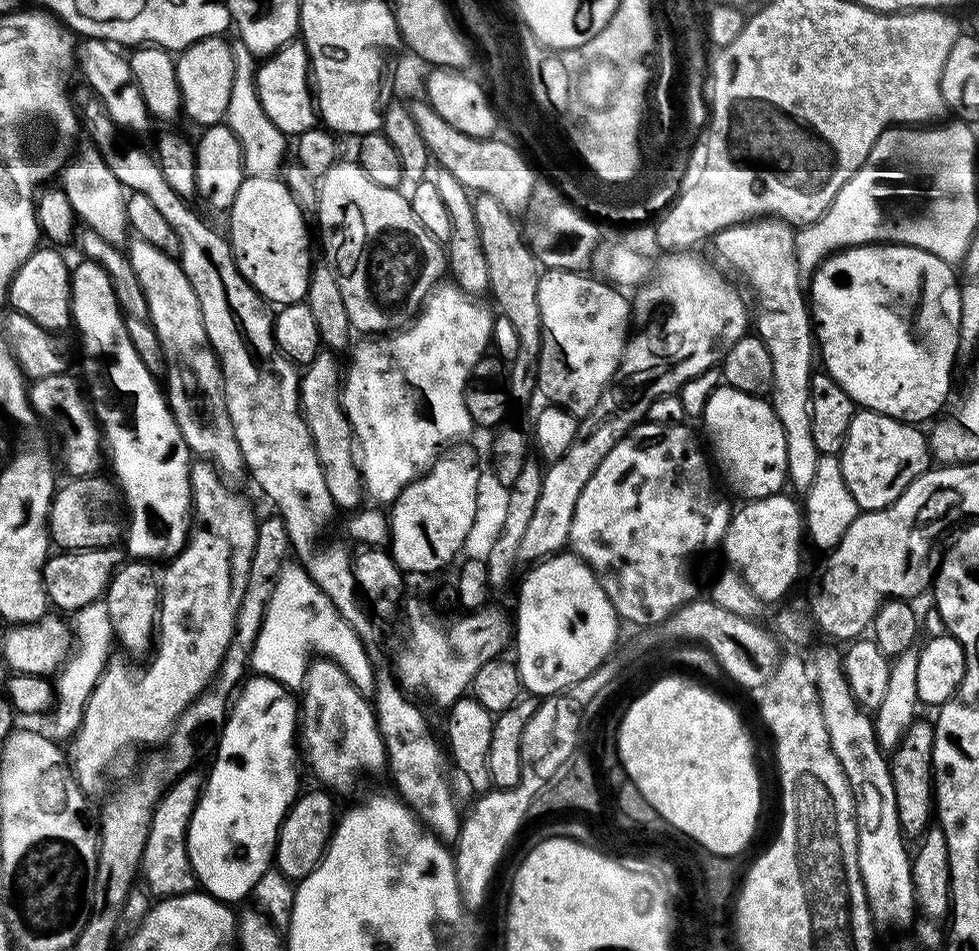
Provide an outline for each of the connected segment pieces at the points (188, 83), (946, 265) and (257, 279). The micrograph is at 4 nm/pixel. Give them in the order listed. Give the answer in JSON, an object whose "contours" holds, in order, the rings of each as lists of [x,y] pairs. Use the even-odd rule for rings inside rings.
{"contours":[[[[221,36],[202,39],[185,48],[177,59],[176,76],[179,78],[183,113],[204,128],[221,123],[230,106],[238,69],[236,70],[234,54],[226,41]]],[[[881,242],[879,244],[858,244],[854,248],[833,252],[815,272],[811,273],[810,311],[819,351],[821,348],[824,352],[832,352],[833,358],[836,359],[836,369],[834,369],[836,380],[843,388],[852,393],[853,400],[861,409],[881,412],[896,420],[921,422],[920,420],[928,419],[931,421],[937,415],[935,412],[947,402],[948,391],[952,388],[952,371],[955,370],[956,364],[958,365],[960,315],[962,314],[960,282],[957,273],[952,273],[952,268],[953,265],[949,261],[938,258],[921,248],[915,248],[909,244]]],[[[249,175],[242,182],[232,207],[232,236],[230,243],[238,257],[241,275],[248,280],[265,301],[276,306],[299,304],[307,297],[308,283],[312,280],[314,259],[312,260],[312,240],[308,237],[308,224],[304,212],[292,192],[275,175]]]]}

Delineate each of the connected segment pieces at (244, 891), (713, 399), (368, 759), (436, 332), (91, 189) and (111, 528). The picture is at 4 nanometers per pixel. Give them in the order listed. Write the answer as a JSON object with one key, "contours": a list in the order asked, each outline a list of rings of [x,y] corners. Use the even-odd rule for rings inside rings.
{"contours":[[[[249,675],[219,733],[220,757],[208,776],[208,785],[203,785],[194,815],[195,823],[200,823],[200,849],[194,852],[198,880],[218,900],[233,902],[255,893],[263,877],[269,875],[268,867],[273,867],[280,826],[298,799],[296,787],[300,784],[292,745],[295,698],[278,681]]],[[[721,386],[715,388],[704,407],[702,417],[704,428],[708,431],[708,440],[712,443],[711,455],[714,464],[720,467],[724,480],[740,496],[745,496],[745,501],[766,500],[769,496],[777,495],[781,491],[784,479],[789,479],[787,462],[787,440],[782,422],[777,418],[775,410],[767,399],[751,396],[737,388]]],[[[320,658],[313,663],[309,675],[308,692],[316,700],[318,719],[314,724],[317,737],[307,739],[306,746],[315,776],[326,787],[346,794],[358,773],[383,769],[387,765],[387,752],[371,701],[363,697],[351,675],[336,666],[335,661],[332,663],[324,659],[328,658]],[[326,756],[330,760],[326,760]]],[[[437,287],[431,293],[419,309],[415,317],[417,320],[409,328],[401,327],[391,334],[368,338],[365,344],[358,345],[352,356],[352,370],[346,374],[346,383],[342,388],[343,405],[358,445],[363,487],[380,506],[391,505],[410,481],[427,472],[445,449],[455,445],[452,444],[455,440],[466,439],[474,429],[468,409],[468,379],[472,372],[474,376],[487,353],[484,351],[493,343],[494,313],[463,288],[444,287]]],[[[95,147],[84,148],[75,157],[74,163],[63,173],[62,186],[68,193],[75,215],[85,220],[91,231],[117,246],[123,245],[124,231],[129,231],[126,189],[104,164],[104,159]],[[72,168],[72,169],[71,169]],[[69,171],[69,172],[68,172]],[[68,172],[68,173],[67,173]]],[[[95,474],[86,477],[75,477],[68,480],[66,486],[61,485],[55,493],[49,512],[49,535],[55,547],[71,552],[91,549],[109,549],[115,547],[116,538],[121,537],[122,524],[115,518],[115,502],[119,501],[120,491],[113,479],[102,477],[102,474]]]]}

